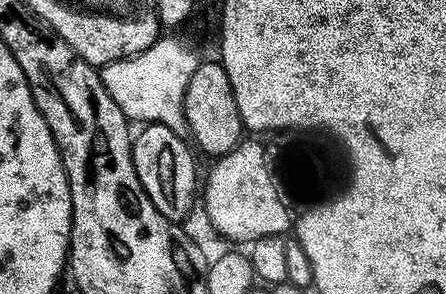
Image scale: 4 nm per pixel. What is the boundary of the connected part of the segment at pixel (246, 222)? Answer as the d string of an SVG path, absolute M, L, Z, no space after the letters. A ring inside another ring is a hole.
M242 139L231 151L223 157L217 157L211 162L212 170L208 173L208 182L202 185L202 201L204 197L204 213L208 221L228 241L245 241L251 243L262 239L266 235L279 237L287 234L293 228L293 214L288 214L280 193L276 190L276 181L268 170L270 158L260 153L260 147L256 146L251 139Z

